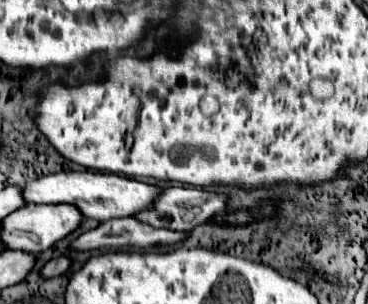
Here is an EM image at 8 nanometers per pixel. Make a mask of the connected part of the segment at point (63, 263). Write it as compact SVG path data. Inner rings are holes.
M57 256L57 258L53 258L53 260L47 262L47 266L41 270L41 274L43 274L45 278L49 278L49 276L61 276L61 274L65 274L65 272L71 268L71 264L73 264L71 258L67 258L67 256Z

